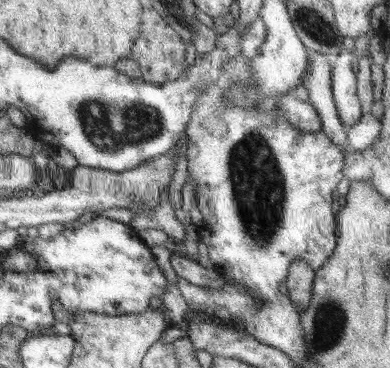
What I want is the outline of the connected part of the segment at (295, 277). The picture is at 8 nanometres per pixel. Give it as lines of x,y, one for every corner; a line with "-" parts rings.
293,260
285,280
289,289
288,298
302,312
312,300
312,287
316,271
305,260

